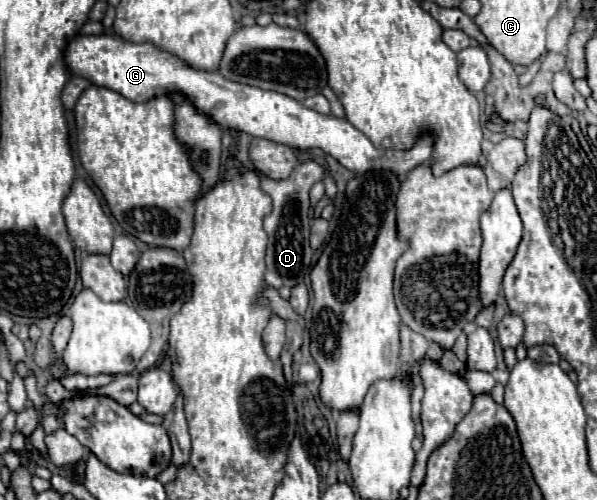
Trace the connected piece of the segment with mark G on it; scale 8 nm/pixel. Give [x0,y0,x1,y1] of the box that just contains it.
[65,33,433,175]

